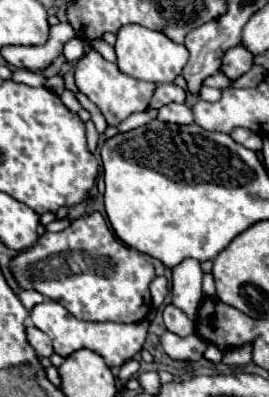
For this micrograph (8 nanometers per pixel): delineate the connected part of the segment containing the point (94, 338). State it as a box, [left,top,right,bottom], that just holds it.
[30,300,148,368]

